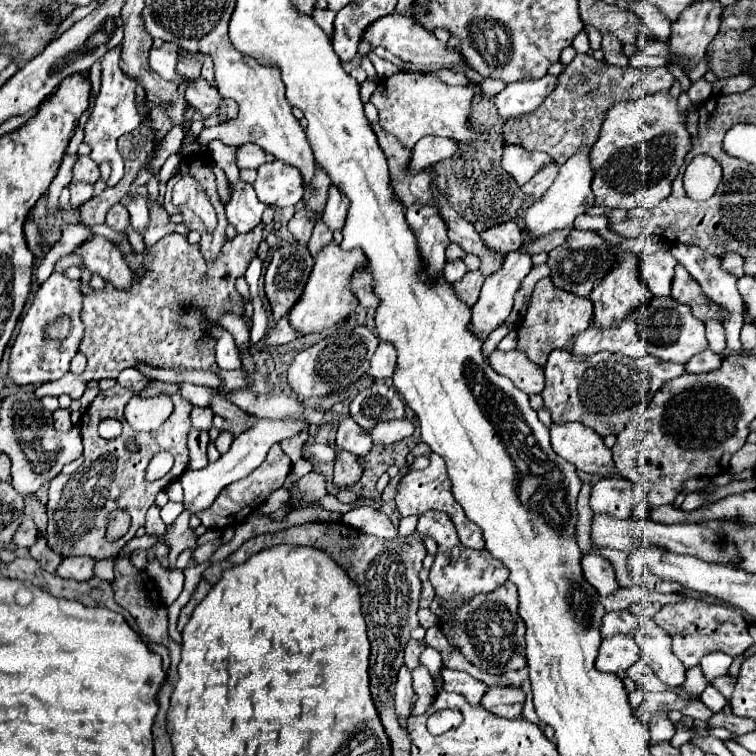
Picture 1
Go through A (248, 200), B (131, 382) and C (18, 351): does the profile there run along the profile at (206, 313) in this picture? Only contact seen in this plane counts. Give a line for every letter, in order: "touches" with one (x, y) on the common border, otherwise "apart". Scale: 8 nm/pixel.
A: touches (249, 231)
B: touches (124, 369)
C: touches (82, 323)

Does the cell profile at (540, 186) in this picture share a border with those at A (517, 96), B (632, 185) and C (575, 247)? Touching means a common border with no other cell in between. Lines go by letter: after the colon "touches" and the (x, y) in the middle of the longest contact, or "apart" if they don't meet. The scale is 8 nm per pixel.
A: apart
B: apart
C: apart

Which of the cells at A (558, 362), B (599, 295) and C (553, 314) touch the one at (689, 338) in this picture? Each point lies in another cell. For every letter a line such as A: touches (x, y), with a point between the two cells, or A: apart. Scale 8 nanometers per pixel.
A: touches (629, 356)
B: touches (620, 320)
C: touches (575, 335)

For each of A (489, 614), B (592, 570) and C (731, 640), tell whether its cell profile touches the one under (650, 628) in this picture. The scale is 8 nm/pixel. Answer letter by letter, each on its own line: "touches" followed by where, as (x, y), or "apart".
A: apart
B: apart
C: touches (671, 642)

